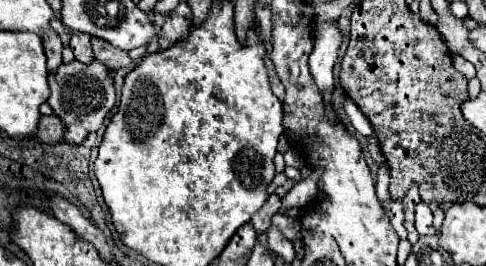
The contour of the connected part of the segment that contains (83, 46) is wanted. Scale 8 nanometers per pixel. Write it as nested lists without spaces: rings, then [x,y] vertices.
[[[71,33],[71,51],[75,53],[75,59],[89,65],[95,61],[93,55],[93,47],[91,47],[91,37],[83,35],[83,33]]]

